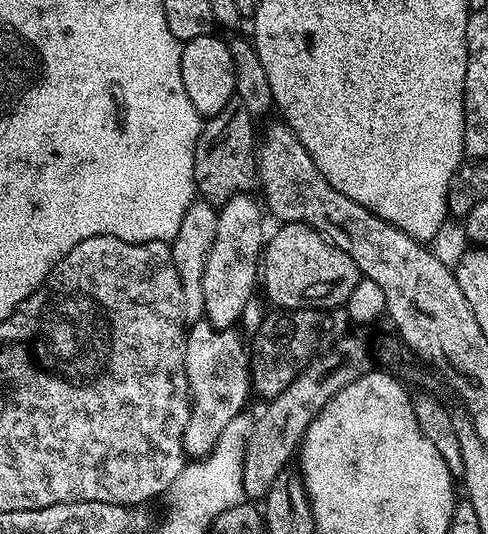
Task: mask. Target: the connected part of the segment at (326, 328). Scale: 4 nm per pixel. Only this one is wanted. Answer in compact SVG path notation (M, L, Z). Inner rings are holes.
M303 307L297 311L281 310L276 316L266 316L260 323L260 332L250 339L252 391L260 394L264 401L278 397L278 393L292 384L317 355L349 331L348 314L343 307Z

